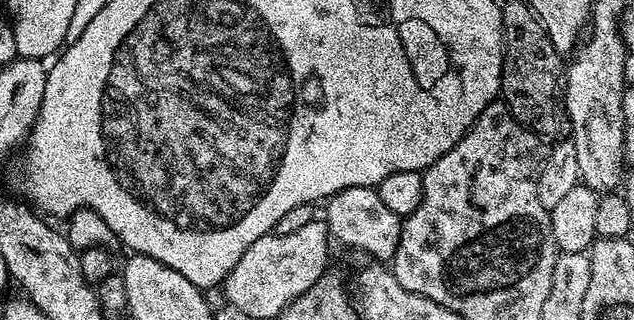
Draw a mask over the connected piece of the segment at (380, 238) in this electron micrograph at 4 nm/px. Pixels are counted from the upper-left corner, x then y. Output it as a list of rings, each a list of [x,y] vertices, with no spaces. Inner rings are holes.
[[[346,188],[336,196],[326,201],[327,215],[325,221],[330,232],[330,239],[340,240],[347,248],[357,248],[361,252],[368,252],[370,259],[375,262],[390,262],[395,258],[395,251],[401,238],[403,220],[393,214],[381,202],[375,188]]]

